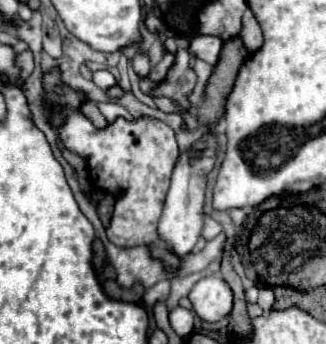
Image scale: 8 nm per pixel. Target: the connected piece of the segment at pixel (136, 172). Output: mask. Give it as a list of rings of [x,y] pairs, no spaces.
[[[72,109],[66,115],[66,121],[58,125],[58,135],[66,149],[86,159],[92,183],[118,197],[110,227],[106,229],[108,239],[118,247],[156,243],[158,219],[170,187],[172,169],[178,161],[174,131],[166,123],[148,117],[136,121],[116,119],[106,129],[96,129],[80,109]]]

